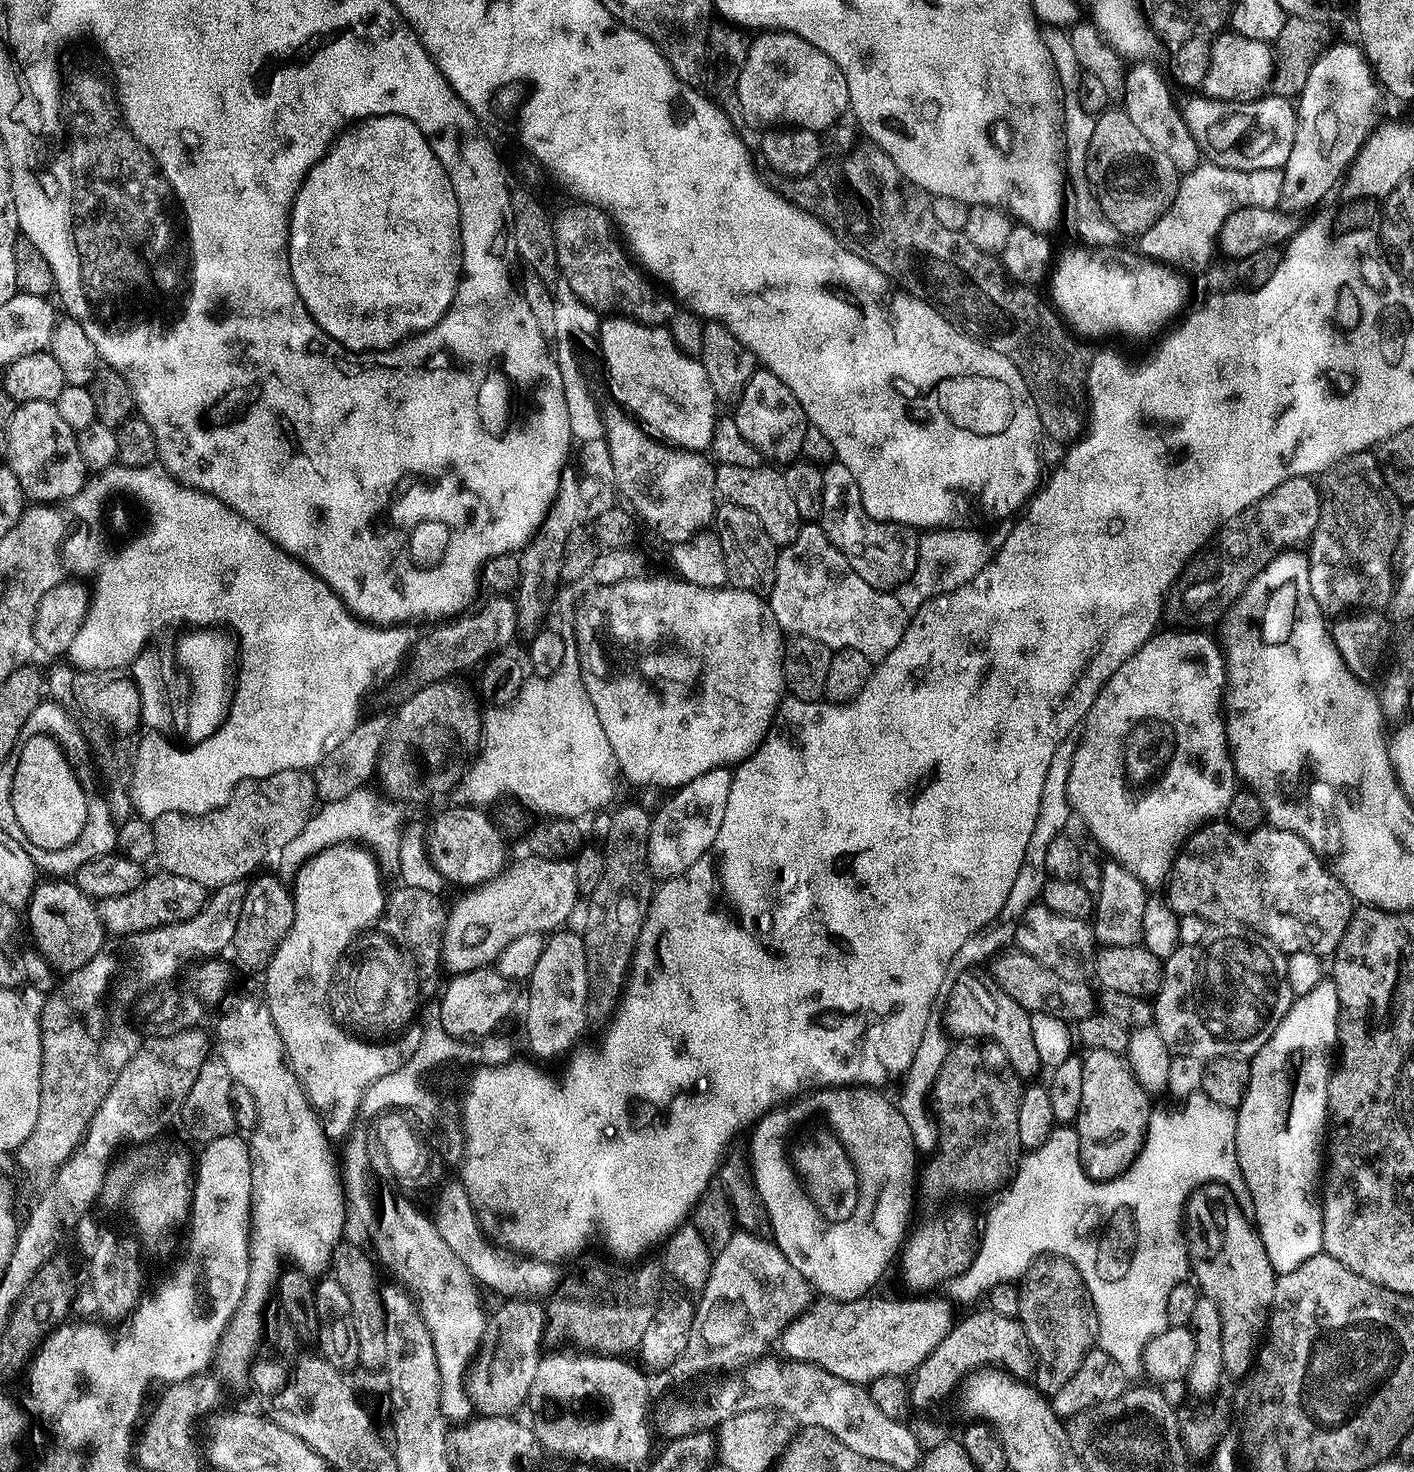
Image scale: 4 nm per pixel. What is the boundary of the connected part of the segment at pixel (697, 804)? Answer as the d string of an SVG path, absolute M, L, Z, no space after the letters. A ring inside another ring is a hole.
M731 767L706 770L706 774L698 774L694 782L686 782L671 793L672 796L652 816L652 825L648 835L648 871L657 881L663 882L675 876L686 876L690 866L698 862L712 848L714 838L718 838L718 830L722 830L722 822L726 818L726 802L732 789Z

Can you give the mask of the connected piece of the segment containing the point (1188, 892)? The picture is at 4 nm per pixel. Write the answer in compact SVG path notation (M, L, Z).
M1226 822L1205 823L1184 841L1184 847L1177 852L1172 871L1168 873L1167 888L1166 903L1180 916L1200 916L1213 925L1224 919L1233 920L1233 925L1265 936L1285 954L1309 952L1321 958L1331 957L1338 942L1342 942L1342 934L1346 934L1346 926L1354 911L1354 901L1346 886L1338 882L1320 855L1305 840L1298 838L1298 834L1271 826L1246 833L1231 828Z

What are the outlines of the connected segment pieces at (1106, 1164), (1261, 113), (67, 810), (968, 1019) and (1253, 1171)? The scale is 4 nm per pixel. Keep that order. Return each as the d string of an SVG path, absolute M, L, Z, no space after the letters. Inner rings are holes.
M1110 1050L1085 1051L1082 1059L1082 1102L1074 1121L1080 1143L1080 1165L1089 1180L1112 1180L1121 1172L1129 1171L1132 1159L1140 1154L1140 1147L1148 1135L1148 1120L1153 1116L1154 1107L1148 1102L1150 1095L1147 1090L1139 1084L1127 1059L1121 1053Z
M1197 94L1182 104L1184 120L1196 134L1196 141L1205 161L1230 170L1283 169L1294 146L1296 109L1287 96L1265 95L1255 102L1244 102L1232 116L1233 105L1226 100L1214 100ZM1212 116L1212 120L1208 120Z
M48 735L27 737L19 747L11 780L10 811L32 847L46 850L65 849L82 832L86 820L86 796L79 775L56 740Z
M969 970L959 973L951 981L950 987L947 989L948 1001L944 1004L944 1020L942 1024L945 1029L953 1037L956 1038L976 1038L972 1036L984 1036L985 1041L992 1041L1002 1046L1006 1050L1006 1058L1008 1059L1008 1067L1012 1072L1016 1071L1020 1076L1032 1076L1028 1078L1036 1078L1039 1072L1042 1072L1042 1065L1040 1062L1040 1055L1038 1049L1034 1047L1034 1030L1032 1025L1034 1023L1033 1017L1022 1006L1018 1006L1018 1002L1014 1002L1014 998L1010 998L1010 994L1006 994L1001 988L996 987L995 980L991 975L984 974L979 976L979 971Z
M1325 978L1314 986L1314 990L1309 990L1306 994L1295 997L1286 1010L1286 1018L1278 1022L1278 1030L1270 1034L1266 1046L1262 1046L1251 1057L1248 1069L1250 1070L1250 1082L1246 1094L1242 1098L1239 1108L1235 1109L1236 1114L1236 1153L1238 1154L1238 1166L1242 1172L1244 1185L1250 1192L1252 1206L1250 1209L1251 1219L1254 1227L1262 1238L1262 1246L1266 1246L1266 1258L1270 1258L1270 1266L1278 1274L1290 1274L1290 1270L1298 1270L1306 1258L1314 1258L1324 1247L1322 1242L1322 1196L1318 1189L1322 1184L1322 1149L1326 1144L1326 1129L1330 1124L1328 1114L1328 1078L1332 1074L1334 1067L1334 1053L1337 1051L1336 1035L1338 1034L1338 1014L1340 1013L1340 1003L1338 1002L1338 990L1334 986L1331 978Z

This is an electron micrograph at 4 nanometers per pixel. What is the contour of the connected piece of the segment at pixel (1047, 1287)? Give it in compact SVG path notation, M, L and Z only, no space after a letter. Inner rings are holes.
M1045 1254L1039 1260L1035 1260L1025 1270L1018 1287L1020 1292L1018 1319L1024 1325L1036 1358L1034 1384L1044 1394L1057 1392L1074 1376L1074 1370L1078 1370L1078 1366L1082 1364L1082 1358L1086 1358L1086 1354L1097 1347L1100 1323L1096 1317L1094 1302L1090 1298L1082 1274L1064 1256Z

